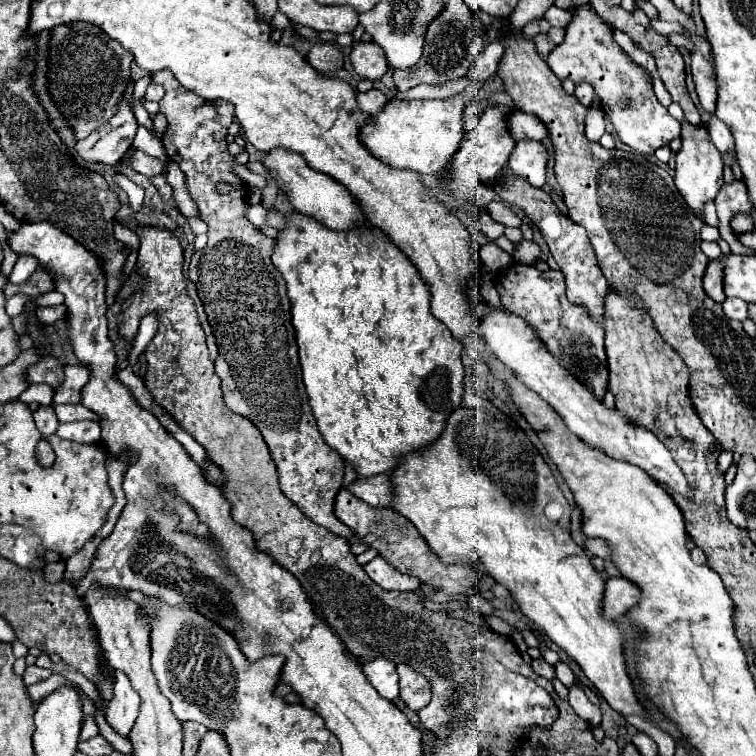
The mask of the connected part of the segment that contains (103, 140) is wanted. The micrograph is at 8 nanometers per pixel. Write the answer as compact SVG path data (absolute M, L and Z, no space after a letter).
M121 97L115 115L107 123L103 123L103 127L91 131L87 139L77 141L75 149L85 161L101 161L107 165L115 165L131 147L135 131L137 121L133 117L133 111L127 99Z

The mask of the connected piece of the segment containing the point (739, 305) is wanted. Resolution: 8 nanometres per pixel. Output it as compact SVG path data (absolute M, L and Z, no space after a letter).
M725 299L723 301L723 311L727 317L737 319L737 321L745 321L749 317L749 305L743 299Z

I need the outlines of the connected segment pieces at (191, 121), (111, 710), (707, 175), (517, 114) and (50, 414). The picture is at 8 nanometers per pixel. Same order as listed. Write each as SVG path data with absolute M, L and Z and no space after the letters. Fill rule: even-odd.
M157 71L151 75L151 81L165 87L165 97L159 101L161 113L169 121L163 133L165 153L169 161L177 163L187 175L191 199L197 203L199 217L209 227L207 245L191 257L189 277L197 287L219 347L215 371L223 381L225 403L261 431L277 465L281 491L295 501L311 521L357 543L359 539L353 531L333 515L333 499L343 479L343 459L319 435L309 407L301 381L285 279L271 261L275 239L267 237L245 217L249 187L233 173L237 161L225 141L227 129L235 119L233 107L227 101L209 103L197 97L181 87L169 71ZM219 181L231 183L233 189L227 195L219 195L215 191Z
M115 671L115 697L107 707L107 723L123 737L129 735L137 715L139 715L139 695L131 687L129 677L123 671Z
M683 121L683 131L681 131L681 151L677 153L677 167L675 167L675 185L679 189L679 193L683 195L683 199L687 201L687 205L695 211L695 215L699 215L699 219L703 219L703 207L707 201L713 201L717 191L723 185L723 163L721 163L721 153L717 151L717 147L711 143L709 133L705 127L695 129L693 125Z
M519 109L507 115L507 131L515 141L521 141L521 139L541 141L543 137L547 137L545 125L535 115L527 115Z
M41 405L41 407L33 413L33 419L35 419L35 425L37 425L37 429L39 429L39 433L41 433L43 437L53 435L53 433L57 431L57 427L59 427L59 419L57 419L57 415L55 415L55 411L53 411L51 405L49 405L49 407Z

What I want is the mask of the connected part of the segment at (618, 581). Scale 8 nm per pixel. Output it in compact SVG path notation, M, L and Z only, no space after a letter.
M611 577L607 579L607 591L605 591L605 607L603 613L609 619L617 619L625 615L631 607L635 607L641 599L639 585L631 585L631 581L623 577Z

